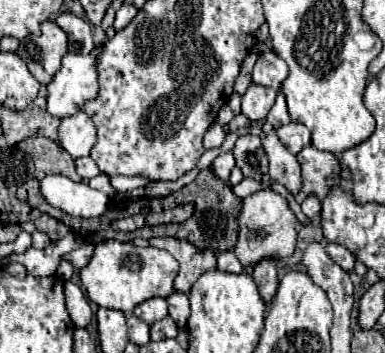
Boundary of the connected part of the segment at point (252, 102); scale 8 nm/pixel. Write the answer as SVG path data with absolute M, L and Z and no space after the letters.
M250 85L248 91L242 97L242 113L256 123L262 123L274 105L276 99L276 89L272 87L262 87L262 85Z

